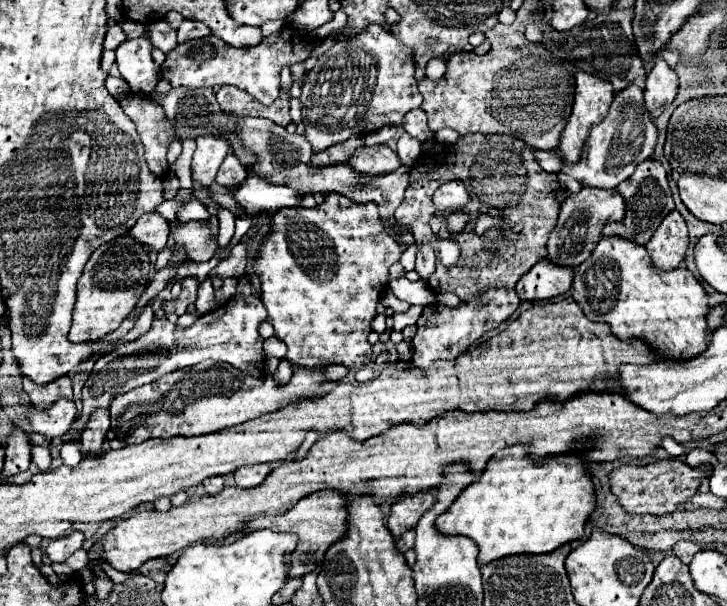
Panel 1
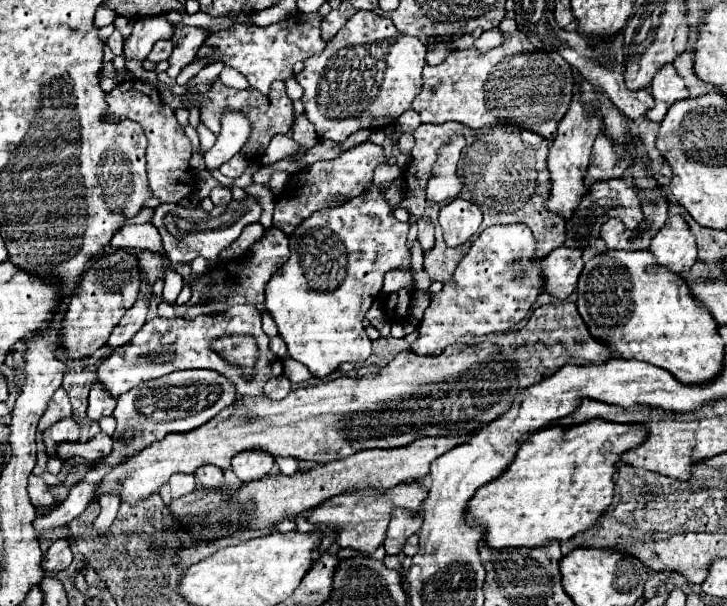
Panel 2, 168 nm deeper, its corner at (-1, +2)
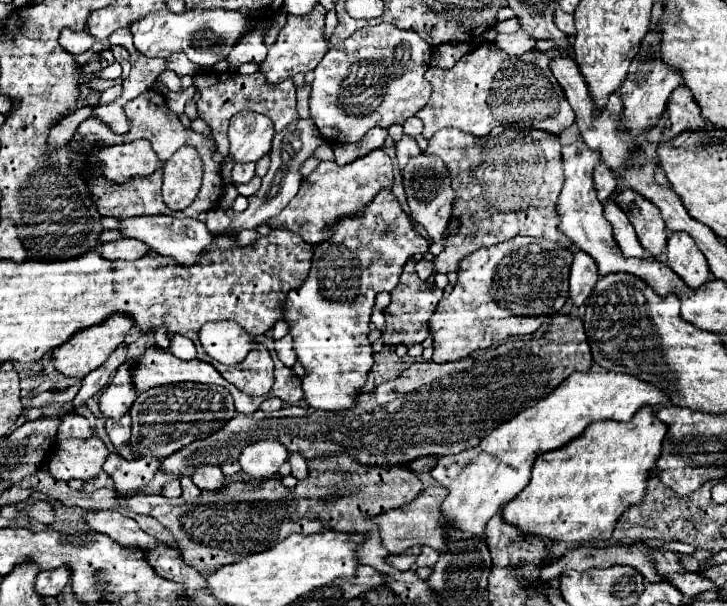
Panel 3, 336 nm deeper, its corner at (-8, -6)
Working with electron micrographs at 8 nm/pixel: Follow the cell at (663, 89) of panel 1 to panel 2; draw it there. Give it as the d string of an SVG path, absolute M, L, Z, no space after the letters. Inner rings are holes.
M665 65L665 69L661 69L661 73L657 73L657 77L653 77L651 91L653 91L653 99L655 99L653 109L649 109L649 113L647 113L647 119L651 119L651 121L663 121L667 109L675 101L689 97L689 89L685 87L685 81L677 75L673 65Z

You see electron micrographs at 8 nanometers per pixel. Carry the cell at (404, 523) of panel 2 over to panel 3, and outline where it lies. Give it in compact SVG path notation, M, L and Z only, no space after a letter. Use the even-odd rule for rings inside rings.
M402 553L402 555L388 555L386 557L386 563L400 569L400 571L408 571L416 561L416 553Z

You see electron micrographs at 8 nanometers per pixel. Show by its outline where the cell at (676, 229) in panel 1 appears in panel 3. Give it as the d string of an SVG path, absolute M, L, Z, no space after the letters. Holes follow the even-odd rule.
M672 233L666 247L666 265L682 277L682 281L696 289L710 279L710 269L706 265L706 257L696 247L688 233Z

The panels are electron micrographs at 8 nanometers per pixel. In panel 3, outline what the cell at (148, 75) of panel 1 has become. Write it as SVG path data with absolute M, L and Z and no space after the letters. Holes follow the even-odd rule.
M212 7L212 9L184 9L182 13L174 13L170 9L160 9L156 13L148 13L144 17L140 17L140 21L136 21L134 25L130 25L130 31L134 35L134 47L144 53L146 57L170 57L172 53L186 53L188 59L200 67L214 67L218 61L224 61L232 49L232 45L236 45L236 41L240 41L240 37L244 37L244 33L250 33L252 29L256 29L256 25L260 25L262 19L252 19L240 11L228 11L228 9L220 9L220 7Z

